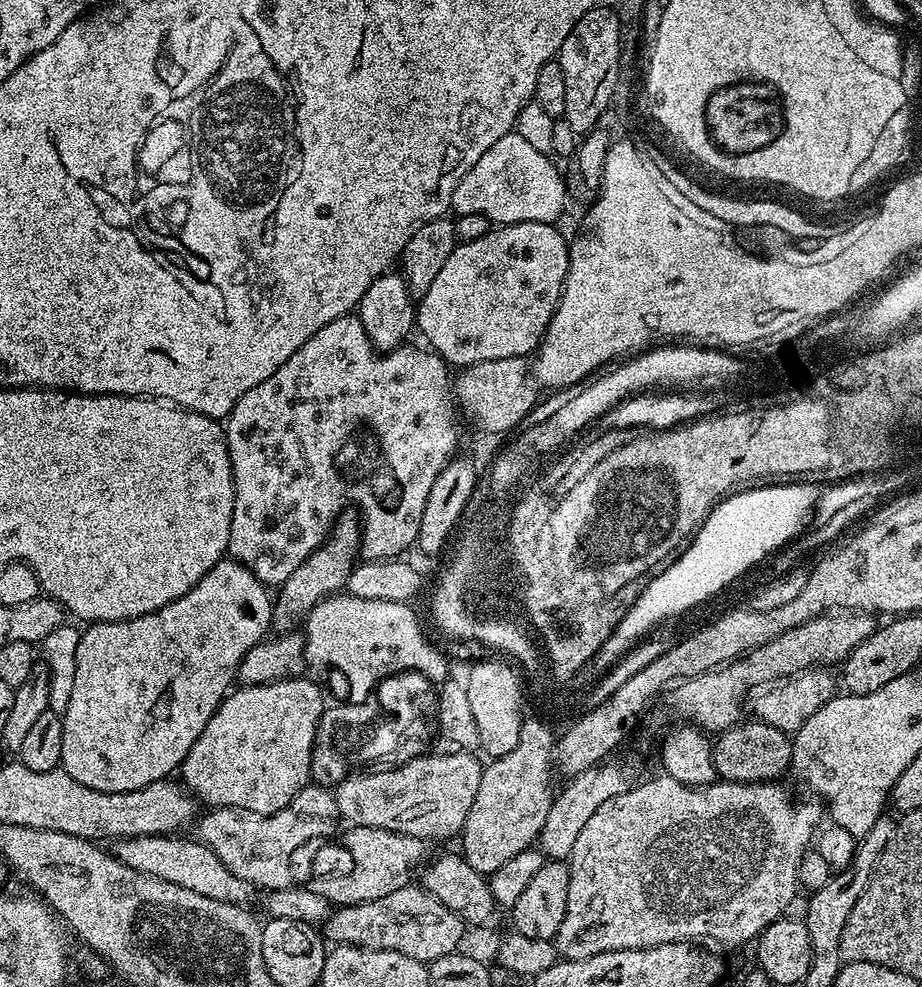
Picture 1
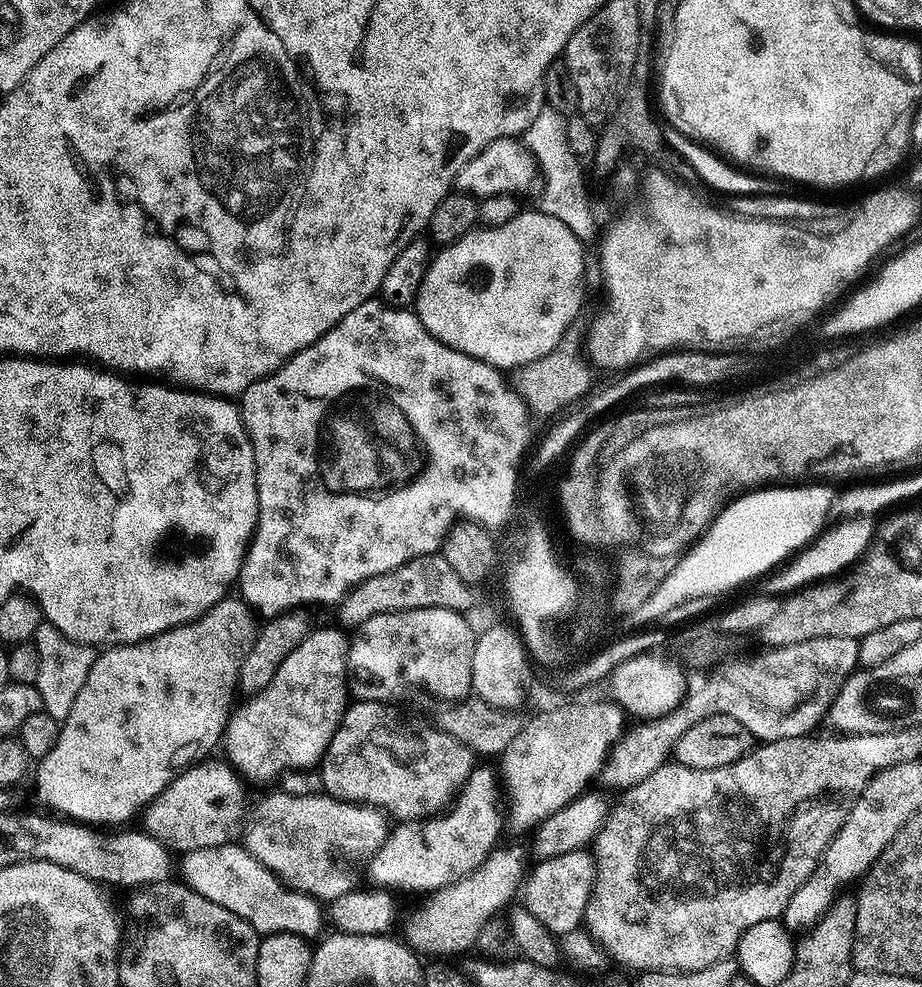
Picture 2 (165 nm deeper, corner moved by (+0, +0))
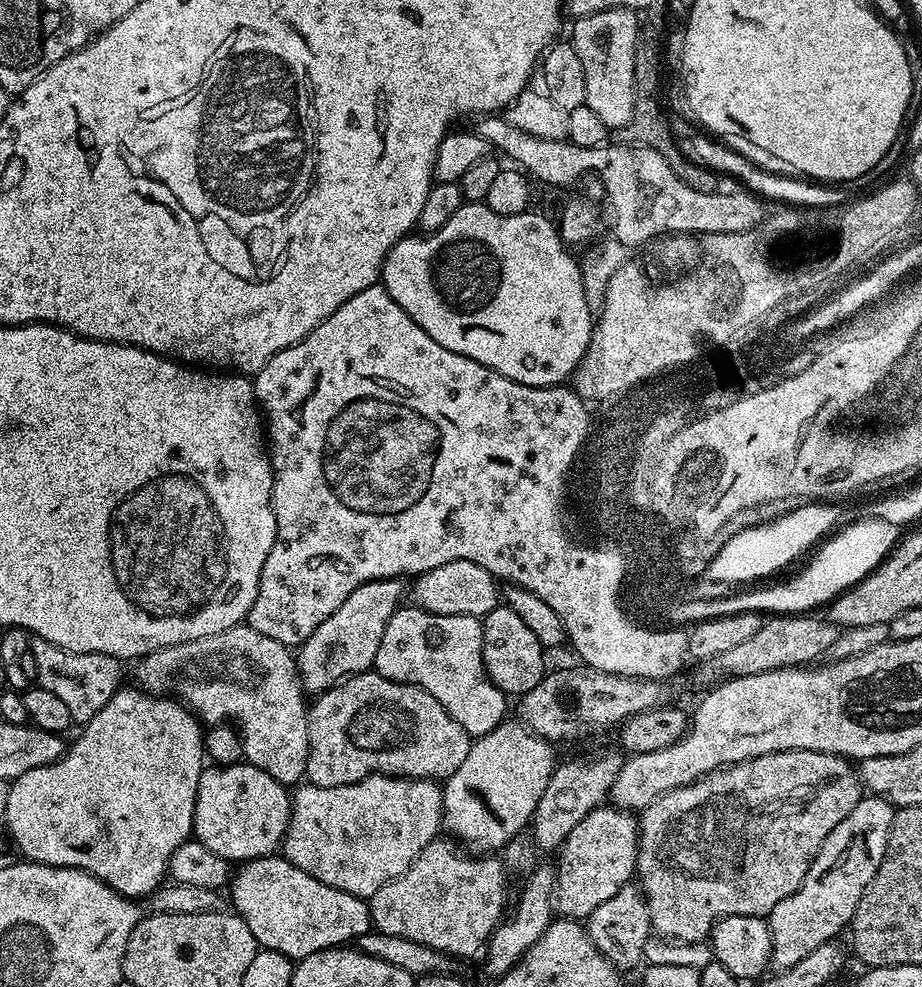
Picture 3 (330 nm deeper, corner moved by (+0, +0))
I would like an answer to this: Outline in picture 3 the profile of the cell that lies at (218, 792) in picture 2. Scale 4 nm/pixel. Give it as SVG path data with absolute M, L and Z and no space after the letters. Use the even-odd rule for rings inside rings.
M247 762L208 766L198 778L192 830L195 839L199 840L202 846L206 846L206 850L214 850L214 854L226 861L257 860L273 855L283 845L284 832L288 829L291 813L292 798L289 789L270 778L266 770L258 770L258 766Z

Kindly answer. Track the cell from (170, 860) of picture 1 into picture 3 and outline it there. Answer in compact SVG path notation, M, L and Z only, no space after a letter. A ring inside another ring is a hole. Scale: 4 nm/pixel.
M273 854L257 860L245 860L237 868L240 869L237 872L235 869L230 876L233 904L231 907L235 915L242 917L246 926L250 926L250 934L254 934L260 948L269 948L287 956L293 962L299 962L315 952L354 942L372 928L372 916L368 913L367 899L346 894L342 890L334 890L334 886L326 886L326 882L310 878L306 870L298 870L298 866L284 859L283 855Z

